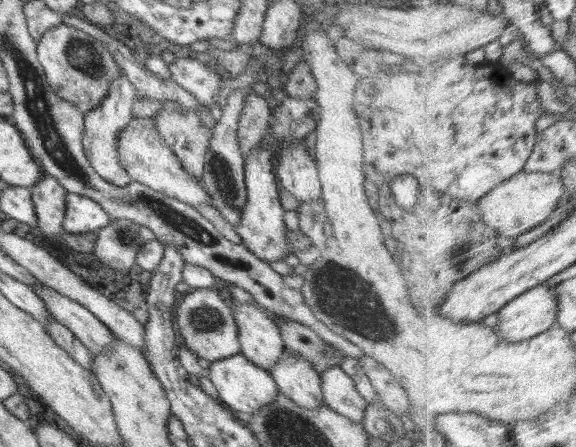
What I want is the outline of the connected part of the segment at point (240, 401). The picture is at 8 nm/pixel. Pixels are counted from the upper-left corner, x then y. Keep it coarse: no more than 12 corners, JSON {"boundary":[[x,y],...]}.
{"boundary":[[242,354],[207,375],[225,405],[246,418],[276,400],[268,371]]}

